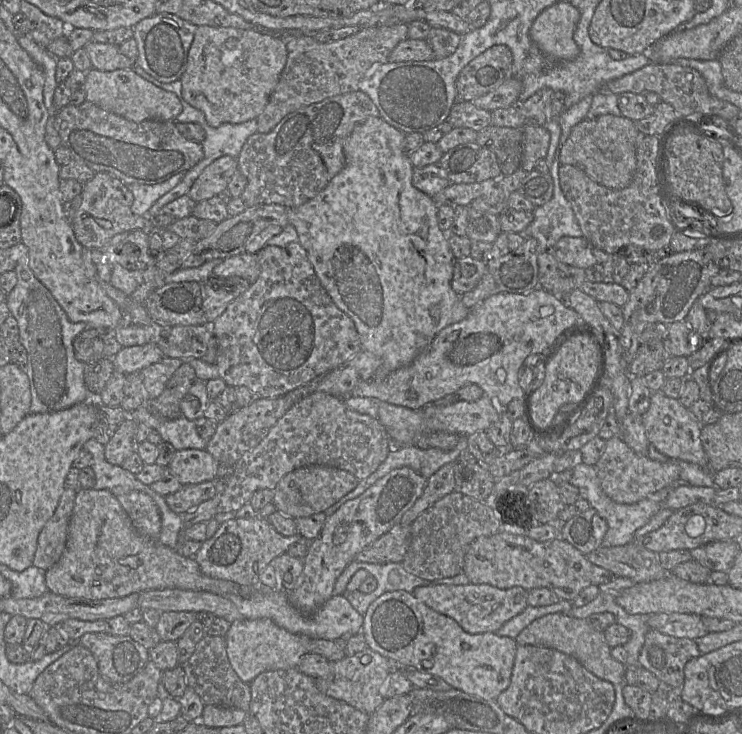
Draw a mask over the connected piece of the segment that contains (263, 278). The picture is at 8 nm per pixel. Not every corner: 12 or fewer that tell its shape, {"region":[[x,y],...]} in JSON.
{"region":[[266,245],[210,326],[228,386],[277,398],[362,350],[307,258]]}

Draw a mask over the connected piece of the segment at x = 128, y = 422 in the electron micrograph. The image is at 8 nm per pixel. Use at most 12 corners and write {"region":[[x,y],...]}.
{"region":[[130,416],[105,445],[113,465],[137,451],[139,423]]}

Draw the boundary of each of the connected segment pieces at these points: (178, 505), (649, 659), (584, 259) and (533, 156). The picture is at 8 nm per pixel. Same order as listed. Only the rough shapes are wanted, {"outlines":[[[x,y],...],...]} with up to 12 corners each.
{"outlines":[[[214,481],[183,485],[166,496],[184,515],[218,494]],[[649,629],[639,665],[678,695],[694,639]],[[564,236],[547,252],[588,269],[611,255],[586,238]],[[541,125],[523,127],[521,168],[545,159],[550,133]]]}

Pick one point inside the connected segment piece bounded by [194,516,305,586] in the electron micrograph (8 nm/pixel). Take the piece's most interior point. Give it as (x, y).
(240, 550)

